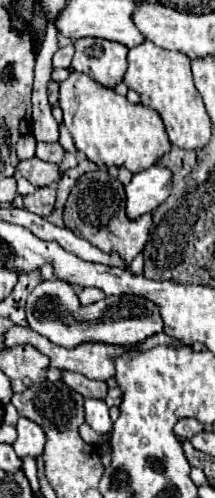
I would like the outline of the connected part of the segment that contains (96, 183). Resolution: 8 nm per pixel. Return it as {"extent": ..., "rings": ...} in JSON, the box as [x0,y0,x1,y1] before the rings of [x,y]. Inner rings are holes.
{"extent":[64,170,152,264],"rings":[[[94,170],[86,172],[78,178],[78,184],[72,188],[66,208],[64,208],[64,224],[80,238],[92,242],[96,248],[104,252],[116,250],[128,264],[134,260],[138,252],[142,252],[148,230],[152,226],[152,214],[142,214],[136,220],[130,220],[126,216],[126,192],[122,182],[118,182],[116,176],[112,176],[108,170]]]}

